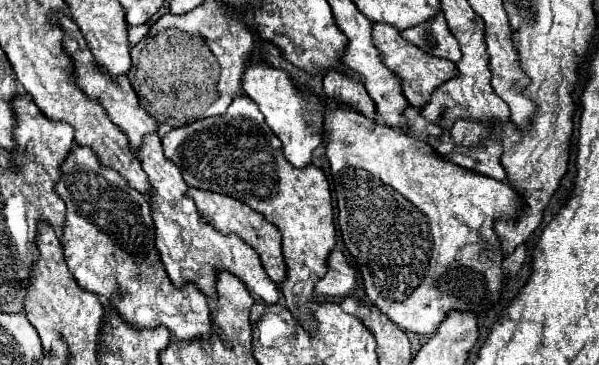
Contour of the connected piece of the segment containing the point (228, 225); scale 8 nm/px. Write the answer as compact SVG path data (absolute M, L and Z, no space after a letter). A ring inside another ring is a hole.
M190 188L186 192L188 198L192 198L196 202L196 206L200 208L202 216L208 218L210 224L214 224L214 228L218 228L220 232L236 232L248 246L252 246L256 250L256 254L262 260L262 266L266 270L266 274L274 280L274 282L284 282L284 272L286 272L286 264L284 264L284 256L282 256L282 236L276 230L274 224L270 224L268 220L264 220L262 214L258 214L256 210L248 208L248 204L226 196L226 194L218 194L218 192L208 192L208 190L198 190L198 188Z

